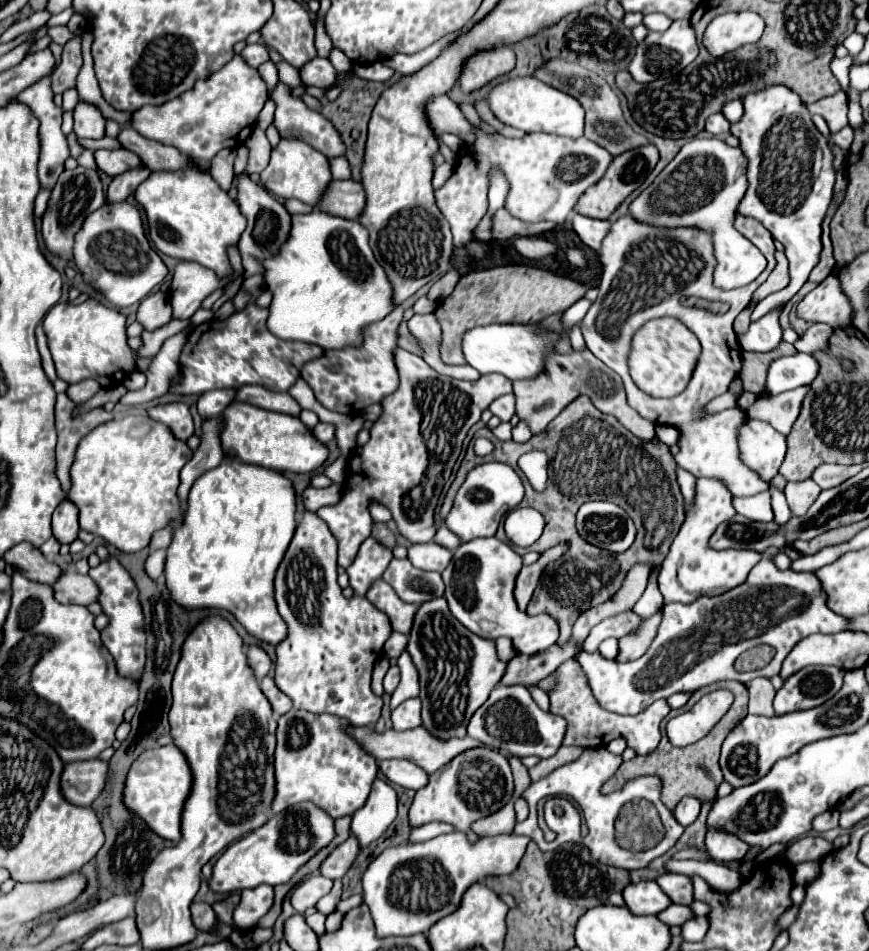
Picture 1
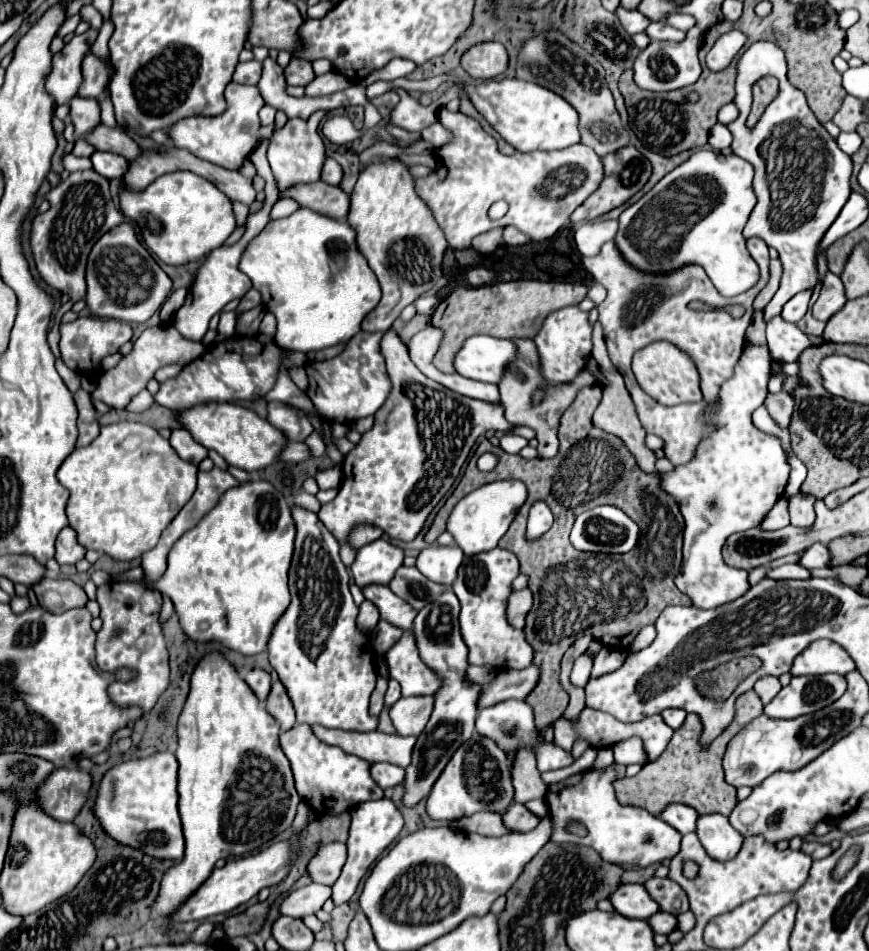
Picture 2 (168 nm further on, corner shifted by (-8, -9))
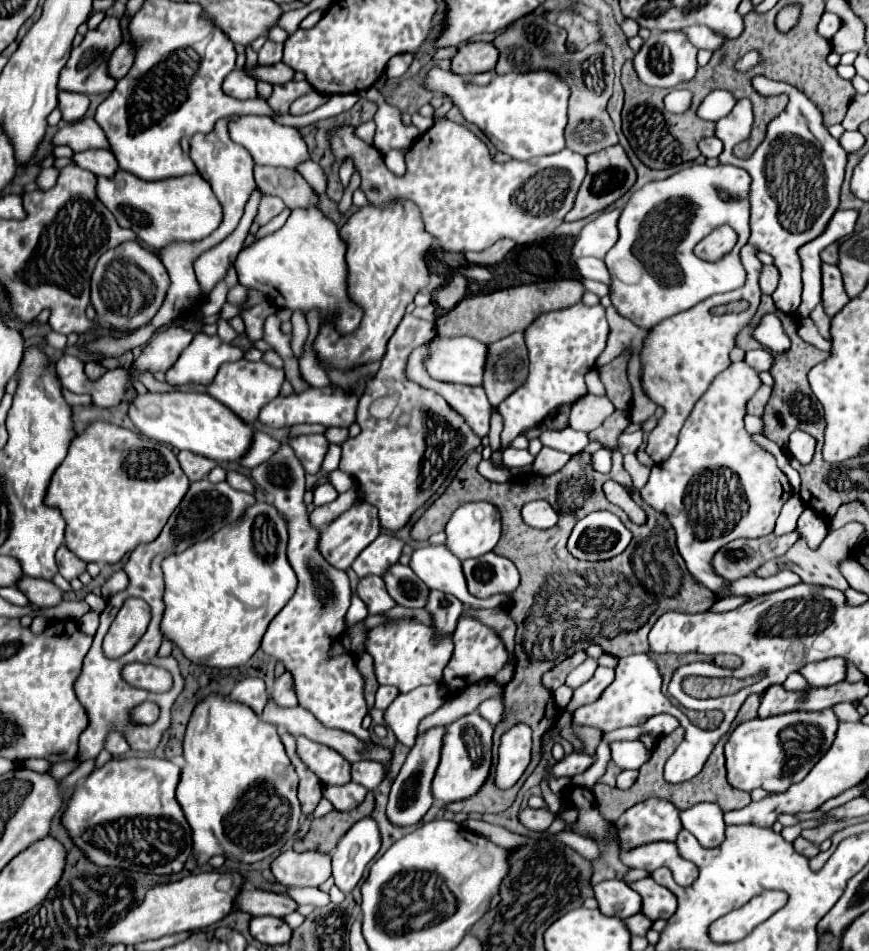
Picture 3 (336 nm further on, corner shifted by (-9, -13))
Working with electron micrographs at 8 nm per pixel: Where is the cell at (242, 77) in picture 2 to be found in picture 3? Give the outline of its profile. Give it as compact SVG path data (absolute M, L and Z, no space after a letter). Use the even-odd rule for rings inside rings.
M233 70L225 82L223 82L223 90L233 96L233 98L255 98L257 90L255 90L255 78L249 76L245 70Z

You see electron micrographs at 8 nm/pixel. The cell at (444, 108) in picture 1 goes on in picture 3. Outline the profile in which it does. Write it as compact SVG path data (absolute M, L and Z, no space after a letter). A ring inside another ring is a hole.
M387 102L379 104L375 124L377 124L375 148L383 154L393 148L409 148L421 136L421 130L413 124L405 124L401 120L401 110Z

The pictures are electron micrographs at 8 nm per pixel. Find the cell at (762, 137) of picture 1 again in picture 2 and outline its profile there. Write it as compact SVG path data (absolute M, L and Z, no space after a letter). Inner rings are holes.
M754 42L736 64L736 96L738 118L726 128L732 132L732 152L754 166L754 192L758 204L744 228L744 236L758 236L768 246L778 250L782 262L782 280L774 298L764 308L766 322L782 312L782 306L804 288L818 282L816 252L818 242L830 224L838 218L850 196L852 160L844 154L836 140L816 120L808 108L804 92L794 88L786 78L784 52L774 42ZM762 76L780 80L780 94L762 114L756 128L746 128L746 118L752 104L752 84Z

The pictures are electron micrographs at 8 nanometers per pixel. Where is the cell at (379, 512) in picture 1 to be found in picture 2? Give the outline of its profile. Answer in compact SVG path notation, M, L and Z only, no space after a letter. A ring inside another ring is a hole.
M369 524L356 525L348 536L348 544L350 544L354 550L358 550L358 548L362 548L364 544L370 544L370 542L378 540L383 533L380 528Z

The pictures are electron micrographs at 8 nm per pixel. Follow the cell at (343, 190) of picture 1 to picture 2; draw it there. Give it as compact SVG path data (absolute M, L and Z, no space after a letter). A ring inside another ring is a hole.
M324 182L290 186L284 190L284 196L296 200L300 206L308 206L314 212L338 220L344 220L350 208L348 194L344 194L340 186L330 186Z

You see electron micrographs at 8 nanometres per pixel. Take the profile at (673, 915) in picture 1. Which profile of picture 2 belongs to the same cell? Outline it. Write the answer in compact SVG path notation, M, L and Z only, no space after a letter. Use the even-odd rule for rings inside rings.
M656 912L648 918L648 924L656 934L670 934L676 928L676 916L668 912Z

